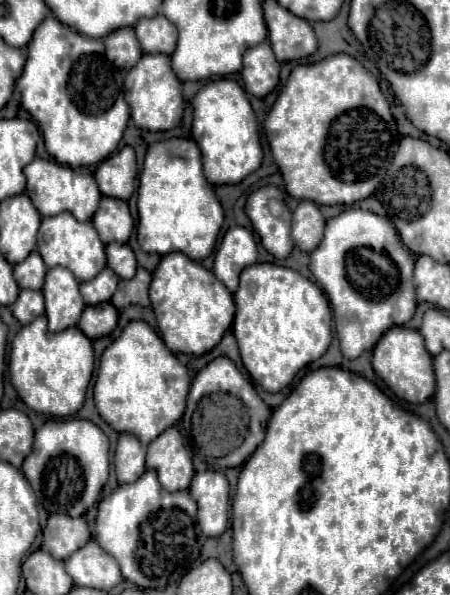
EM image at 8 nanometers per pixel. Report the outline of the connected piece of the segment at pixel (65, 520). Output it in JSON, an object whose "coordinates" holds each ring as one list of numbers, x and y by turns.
{"coordinates":[[51,513,43,529,43,549,61,561,81,549,89,539,91,533,83,517,73,519,69,515]]}

